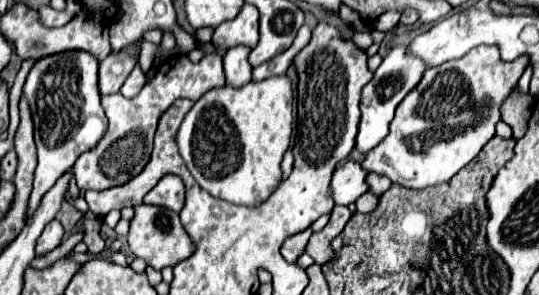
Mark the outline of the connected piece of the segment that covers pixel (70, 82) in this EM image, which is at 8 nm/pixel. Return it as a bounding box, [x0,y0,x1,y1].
[23,50,107,214]

